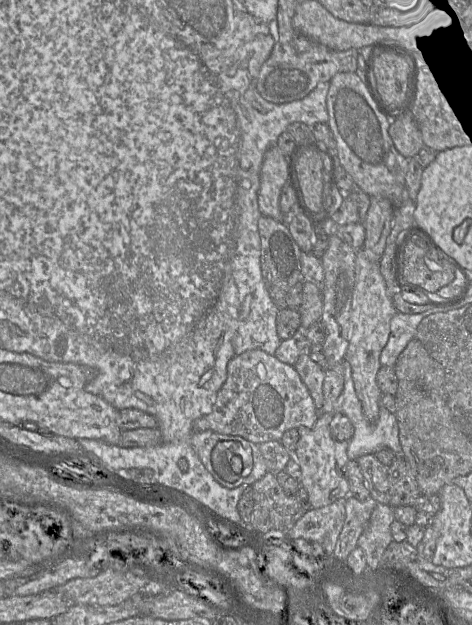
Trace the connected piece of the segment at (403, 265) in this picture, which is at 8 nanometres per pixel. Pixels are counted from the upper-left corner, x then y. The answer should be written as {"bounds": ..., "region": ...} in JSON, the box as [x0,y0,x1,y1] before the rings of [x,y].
{"bounds":[397,232,455,292],"region":[[[414,232],[397,258],[397,285],[403,291],[419,288],[437,292],[455,278],[453,258],[442,251],[427,232]]]}

